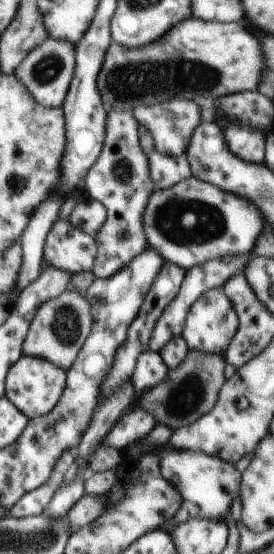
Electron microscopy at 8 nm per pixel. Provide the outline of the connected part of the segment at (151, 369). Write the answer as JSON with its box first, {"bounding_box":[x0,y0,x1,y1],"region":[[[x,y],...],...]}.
{"bounding_box":[130,350,168,394],"region":[[[149,350],[139,354],[130,379],[135,394],[143,394],[158,386],[163,380],[166,380],[168,370],[159,355],[159,351]]]}

